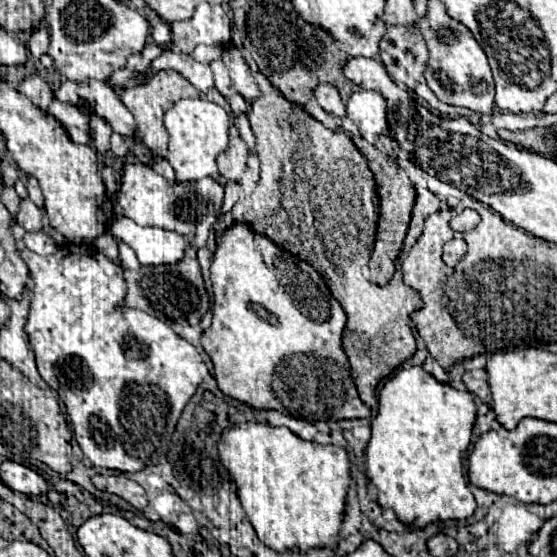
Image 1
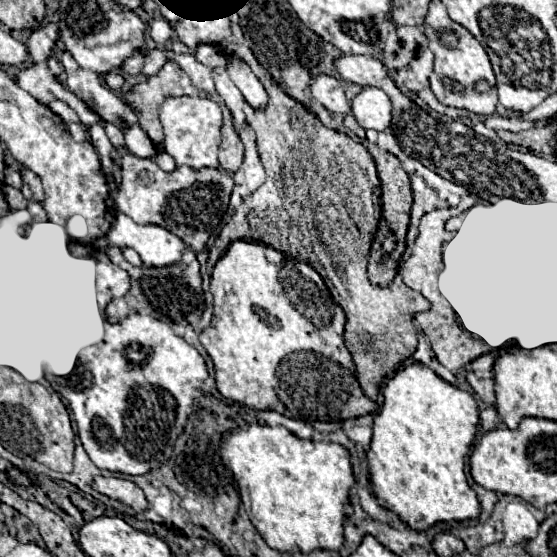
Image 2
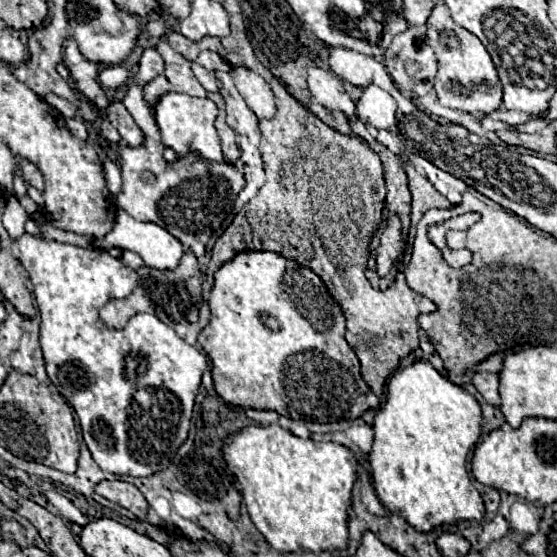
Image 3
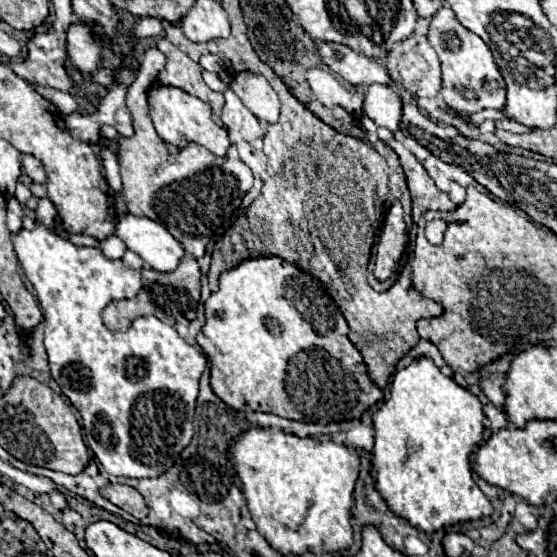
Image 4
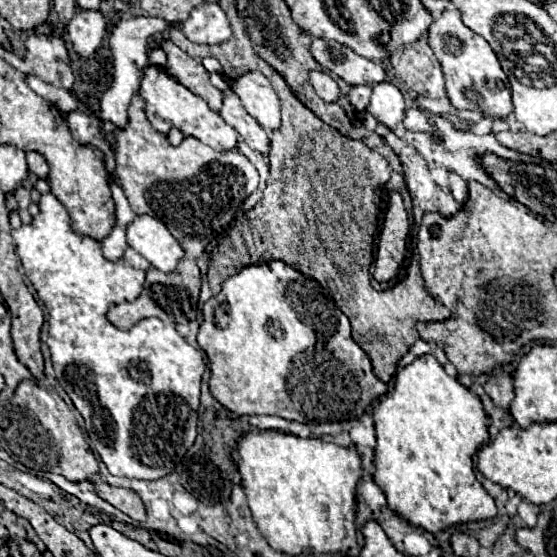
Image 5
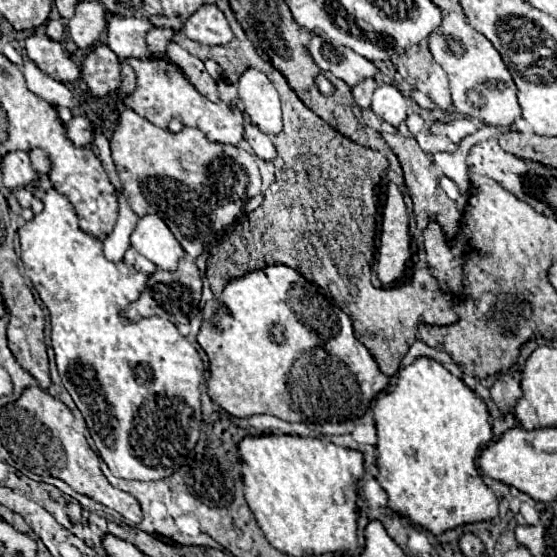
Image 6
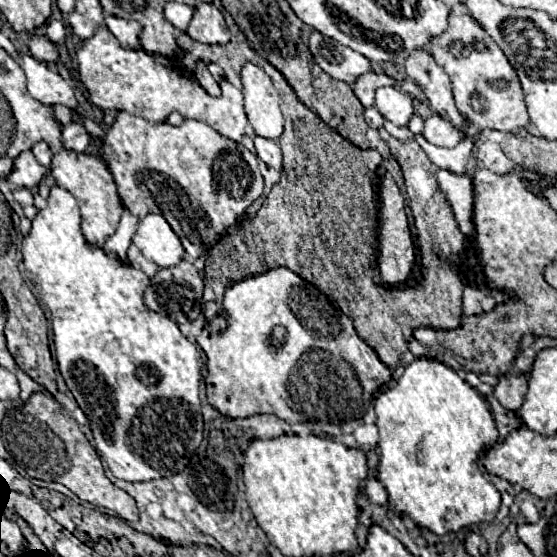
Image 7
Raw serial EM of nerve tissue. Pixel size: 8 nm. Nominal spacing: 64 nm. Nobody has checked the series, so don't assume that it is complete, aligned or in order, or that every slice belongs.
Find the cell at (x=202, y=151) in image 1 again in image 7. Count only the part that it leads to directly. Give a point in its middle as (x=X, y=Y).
(x=117, y=79)

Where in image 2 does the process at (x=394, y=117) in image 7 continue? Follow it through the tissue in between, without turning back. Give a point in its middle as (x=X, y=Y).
(x=372, y=108)

